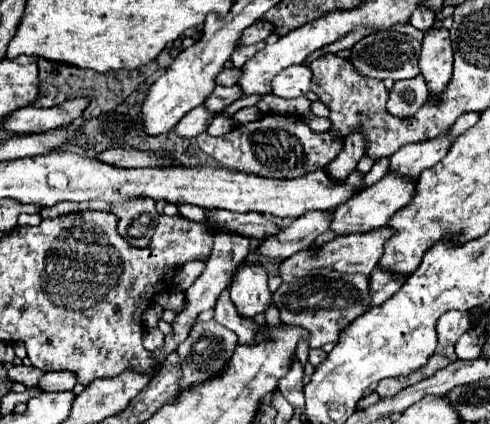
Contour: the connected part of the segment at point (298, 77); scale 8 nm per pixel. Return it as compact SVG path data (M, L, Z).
M303 64L289 66L271 80L271 94L279 98L297 98L309 92L311 70Z

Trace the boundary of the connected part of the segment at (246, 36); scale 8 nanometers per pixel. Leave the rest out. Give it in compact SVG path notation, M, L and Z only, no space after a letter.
M255 22L253 26L249 26L247 30L243 30L241 38L239 38L239 44L257 44L261 40L265 40L269 34L273 34L273 26L269 22Z

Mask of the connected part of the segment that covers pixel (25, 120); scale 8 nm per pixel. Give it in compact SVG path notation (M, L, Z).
M75 98L67 100L59 106L53 108L23 108L11 114L7 122L3 122L3 130L9 132L19 132L19 134L39 134L39 132L49 132L59 126L67 126L75 122L77 118L83 116L83 110L87 108L89 100L87 98Z

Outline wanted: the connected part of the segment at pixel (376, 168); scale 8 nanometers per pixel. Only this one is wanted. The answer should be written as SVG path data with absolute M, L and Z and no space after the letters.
M382 158L373 165L372 169L364 176L362 189L378 182L388 171L389 158Z

